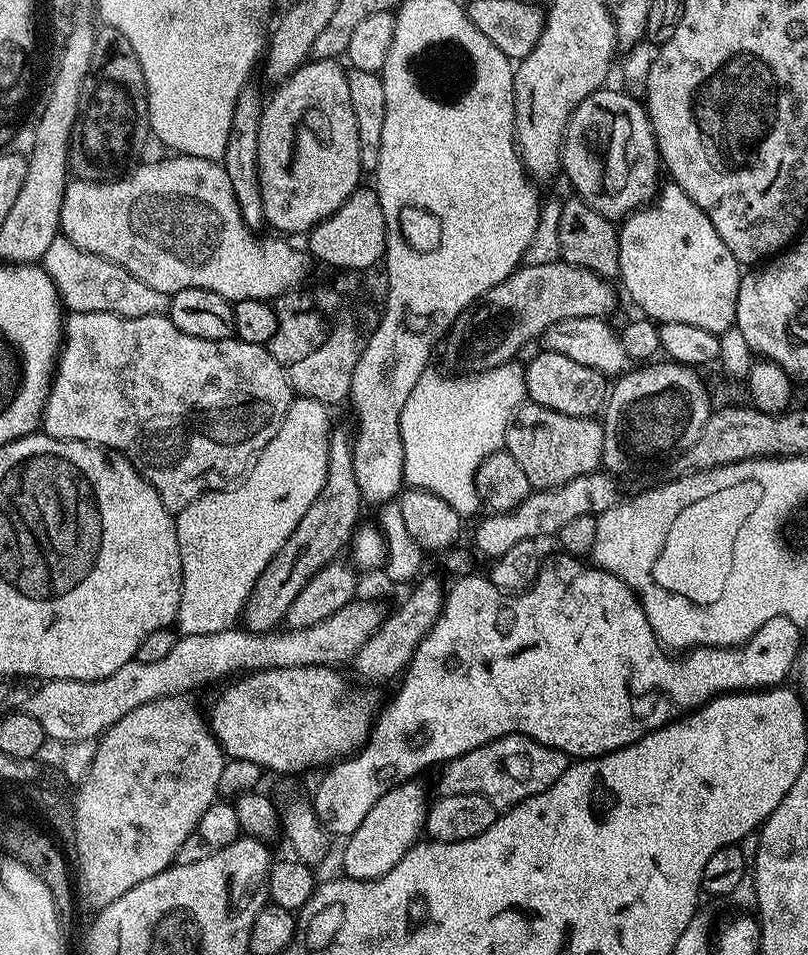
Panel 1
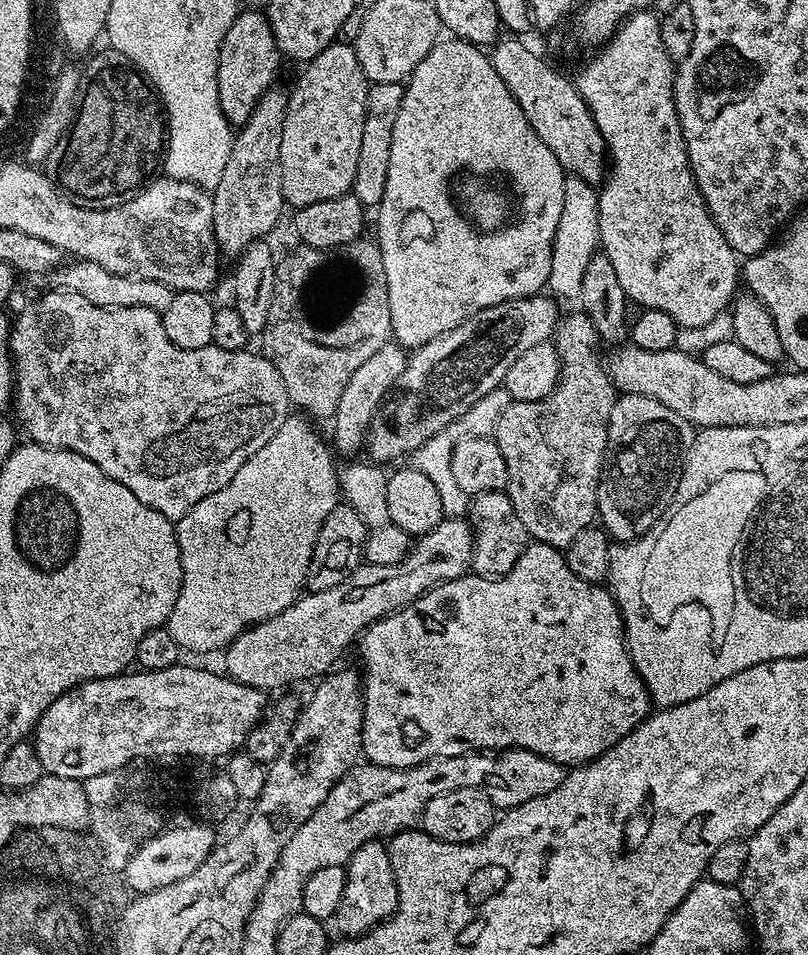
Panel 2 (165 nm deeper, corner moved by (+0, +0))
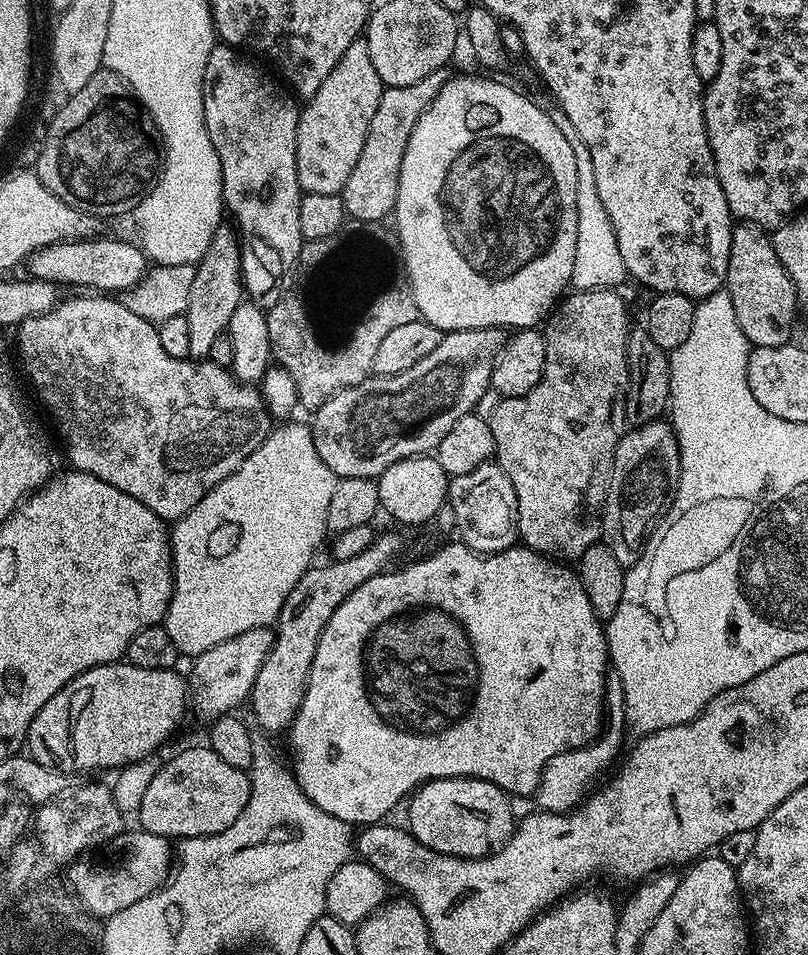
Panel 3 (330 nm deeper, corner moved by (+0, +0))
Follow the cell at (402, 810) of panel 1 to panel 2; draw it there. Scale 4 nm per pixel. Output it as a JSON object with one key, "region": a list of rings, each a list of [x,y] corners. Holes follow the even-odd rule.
{"region":[[[379,839],[368,840],[350,857],[344,870],[344,889],[336,908],[334,925],[344,938],[361,936],[387,920],[398,906],[398,886],[387,847]]]}

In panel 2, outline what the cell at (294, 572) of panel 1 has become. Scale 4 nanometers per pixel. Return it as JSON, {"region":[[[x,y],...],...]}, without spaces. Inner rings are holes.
{"region":[[[395,342],[383,344],[372,357],[366,358],[358,370],[354,370],[350,382],[346,382],[342,390],[342,398],[338,398],[338,410],[330,417],[332,424],[332,440],[335,451],[352,458],[360,447],[365,447],[366,437],[369,435],[372,419],[381,411],[385,400],[400,383],[402,374],[408,365],[409,353]],[[336,443],[336,444],[335,444]],[[340,451],[340,452],[339,452]]]}

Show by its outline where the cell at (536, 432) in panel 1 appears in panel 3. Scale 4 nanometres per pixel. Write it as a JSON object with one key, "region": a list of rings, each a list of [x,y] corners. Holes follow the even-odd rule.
{"region":[[[603,288],[602,290],[586,290],[585,292],[573,291],[567,298],[561,299],[551,315],[547,317],[542,328],[544,341],[546,342],[546,366],[542,370],[542,378],[538,382],[538,386],[534,386],[534,390],[530,390],[530,394],[522,394],[518,398],[503,397],[491,416],[487,417],[490,430],[494,434],[495,463],[499,464],[506,474],[506,478],[510,478],[510,486],[514,486],[514,494],[516,495],[516,531],[519,539],[522,541],[523,547],[532,548],[540,555],[557,562],[579,561],[582,553],[591,544],[597,543],[602,536],[602,513],[604,499],[608,493],[610,474],[614,466],[614,450],[626,431],[624,418],[624,403],[628,397],[626,342],[628,341],[630,325],[628,325],[628,304],[619,296],[620,294],[619,291]]]}

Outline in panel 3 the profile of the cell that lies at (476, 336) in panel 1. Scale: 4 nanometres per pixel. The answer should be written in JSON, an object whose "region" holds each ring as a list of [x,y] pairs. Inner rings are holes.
{"region":[[[471,328],[449,332],[441,335],[438,346],[414,362],[414,366],[389,376],[367,376],[358,382],[358,386],[350,386],[334,394],[322,407],[315,409],[313,416],[316,417],[310,420],[314,450],[318,450],[318,458],[322,458],[322,462],[326,462],[326,466],[330,466],[338,478],[378,478],[402,458],[435,453],[442,438],[450,434],[450,426],[454,426],[458,418],[469,415],[482,394],[486,394],[492,383],[496,356],[504,349],[505,339],[503,328]]]}

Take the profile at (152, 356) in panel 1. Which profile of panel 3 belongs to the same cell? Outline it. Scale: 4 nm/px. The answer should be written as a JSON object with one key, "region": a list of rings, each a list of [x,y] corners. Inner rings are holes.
{"region":[[[76,294],[73,300],[63,299],[46,314],[26,318],[18,325],[15,332],[16,352],[20,355],[19,367],[22,372],[24,367],[37,398],[52,415],[52,424],[56,427],[61,442],[64,443],[64,452],[68,455],[69,462],[72,463],[69,465],[77,472],[94,474],[102,478],[102,482],[118,486],[118,490],[130,494],[130,498],[138,498],[142,506],[150,506],[150,510],[154,510],[154,514],[158,514],[165,522],[178,521],[191,508],[198,506],[198,502],[202,502],[204,495],[215,484],[234,474],[234,470],[238,470],[238,466],[242,466],[242,462],[246,462],[246,458],[254,454],[254,450],[258,450],[260,443],[268,437],[274,427],[274,417],[269,412],[268,405],[264,403],[259,387],[240,383],[229,369],[218,366],[207,358],[199,362],[192,358],[170,358],[170,354],[162,350],[159,327],[146,318],[138,318],[134,310],[126,310],[123,299],[113,298],[108,294]]]}

